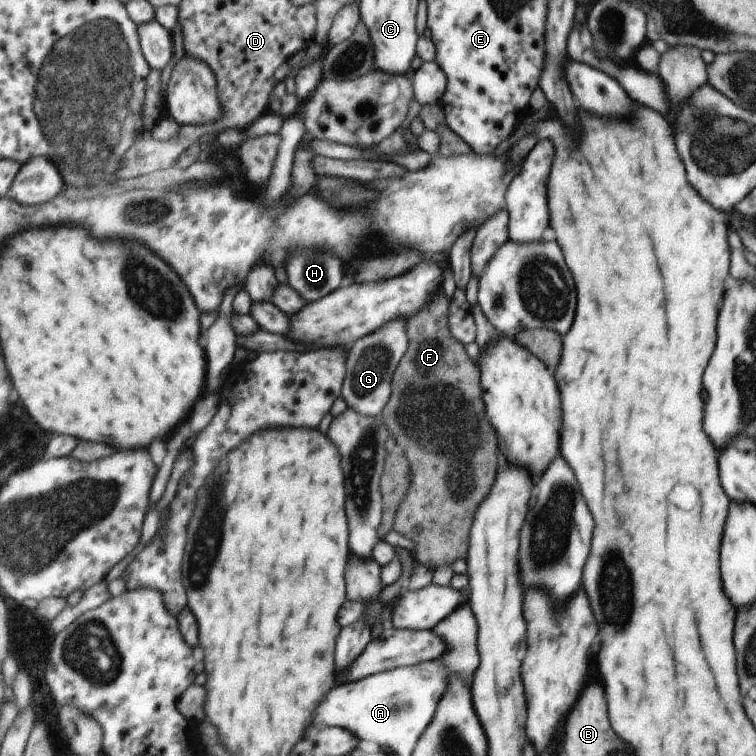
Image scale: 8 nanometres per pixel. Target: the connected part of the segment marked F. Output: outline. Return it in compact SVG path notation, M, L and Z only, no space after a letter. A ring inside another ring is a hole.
M441 286L435 292L435 296L426 304L423 310L417 312L412 318L407 318L406 321L406 337L408 338L408 345L405 354L397 363L395 370L392 372L390 378L390 395L387 404L382 408L382 421L385 428L389 430L389 435L393 436L396 442L396 450L405 452L405 456L413 462L413 475L411 475L410 488L405 492L402 504L397 508L397 517L394 522L394 529L401 533L404 537L410 538L417 545L413 550L409 550L411 558L415 564L427 566L429 570L435 568L443 568L443 564L450 567L455 564L455 560L465 560L469 552L470 530L474 524L476 515L476 508L481 504L485 496L489 494L493 482L497 479L497 470L499 470L499 460L503 460L503 456L499 456L499 444L497 444L497 434L495 428L491 426L491 422L487 420L486 402L482 399L481 388L481 369L478 365L478 360L475 356L471 356L471 352L467 352L467 344L463 344L451 332L450 329L450 302L447 296L443 294Z

